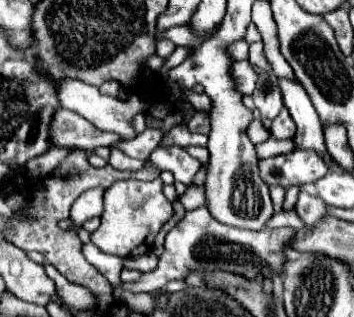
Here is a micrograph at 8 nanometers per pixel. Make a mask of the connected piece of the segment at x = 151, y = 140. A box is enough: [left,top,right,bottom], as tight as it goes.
[116,130,162,160]

